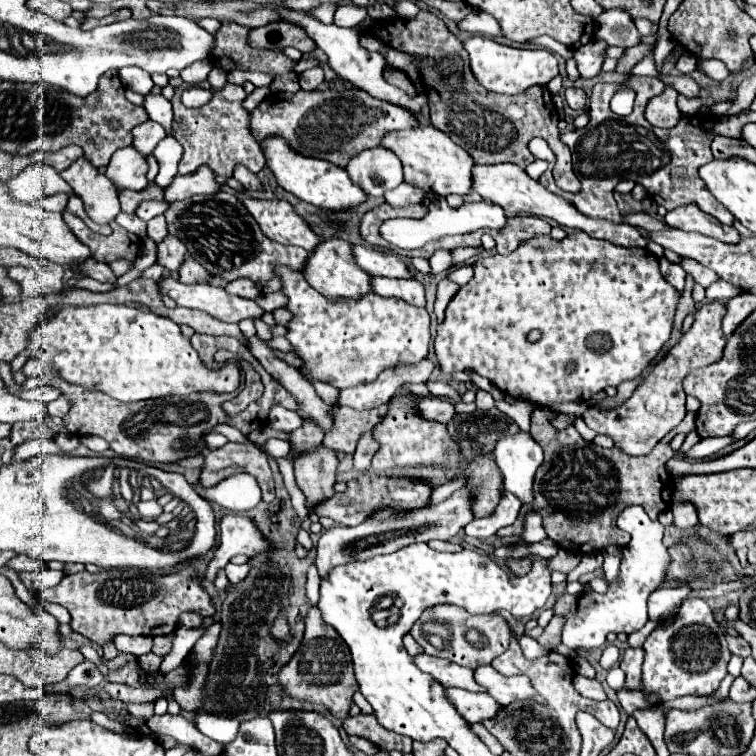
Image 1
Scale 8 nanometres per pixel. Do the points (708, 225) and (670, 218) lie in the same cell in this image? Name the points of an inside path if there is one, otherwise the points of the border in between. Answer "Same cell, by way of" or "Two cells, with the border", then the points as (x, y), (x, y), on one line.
Same cell, by way of (705, 225)

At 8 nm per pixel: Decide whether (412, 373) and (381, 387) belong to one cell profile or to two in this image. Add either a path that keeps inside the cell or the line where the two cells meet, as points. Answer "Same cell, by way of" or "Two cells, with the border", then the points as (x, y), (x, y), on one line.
Same cell, by way of (396, 378)

